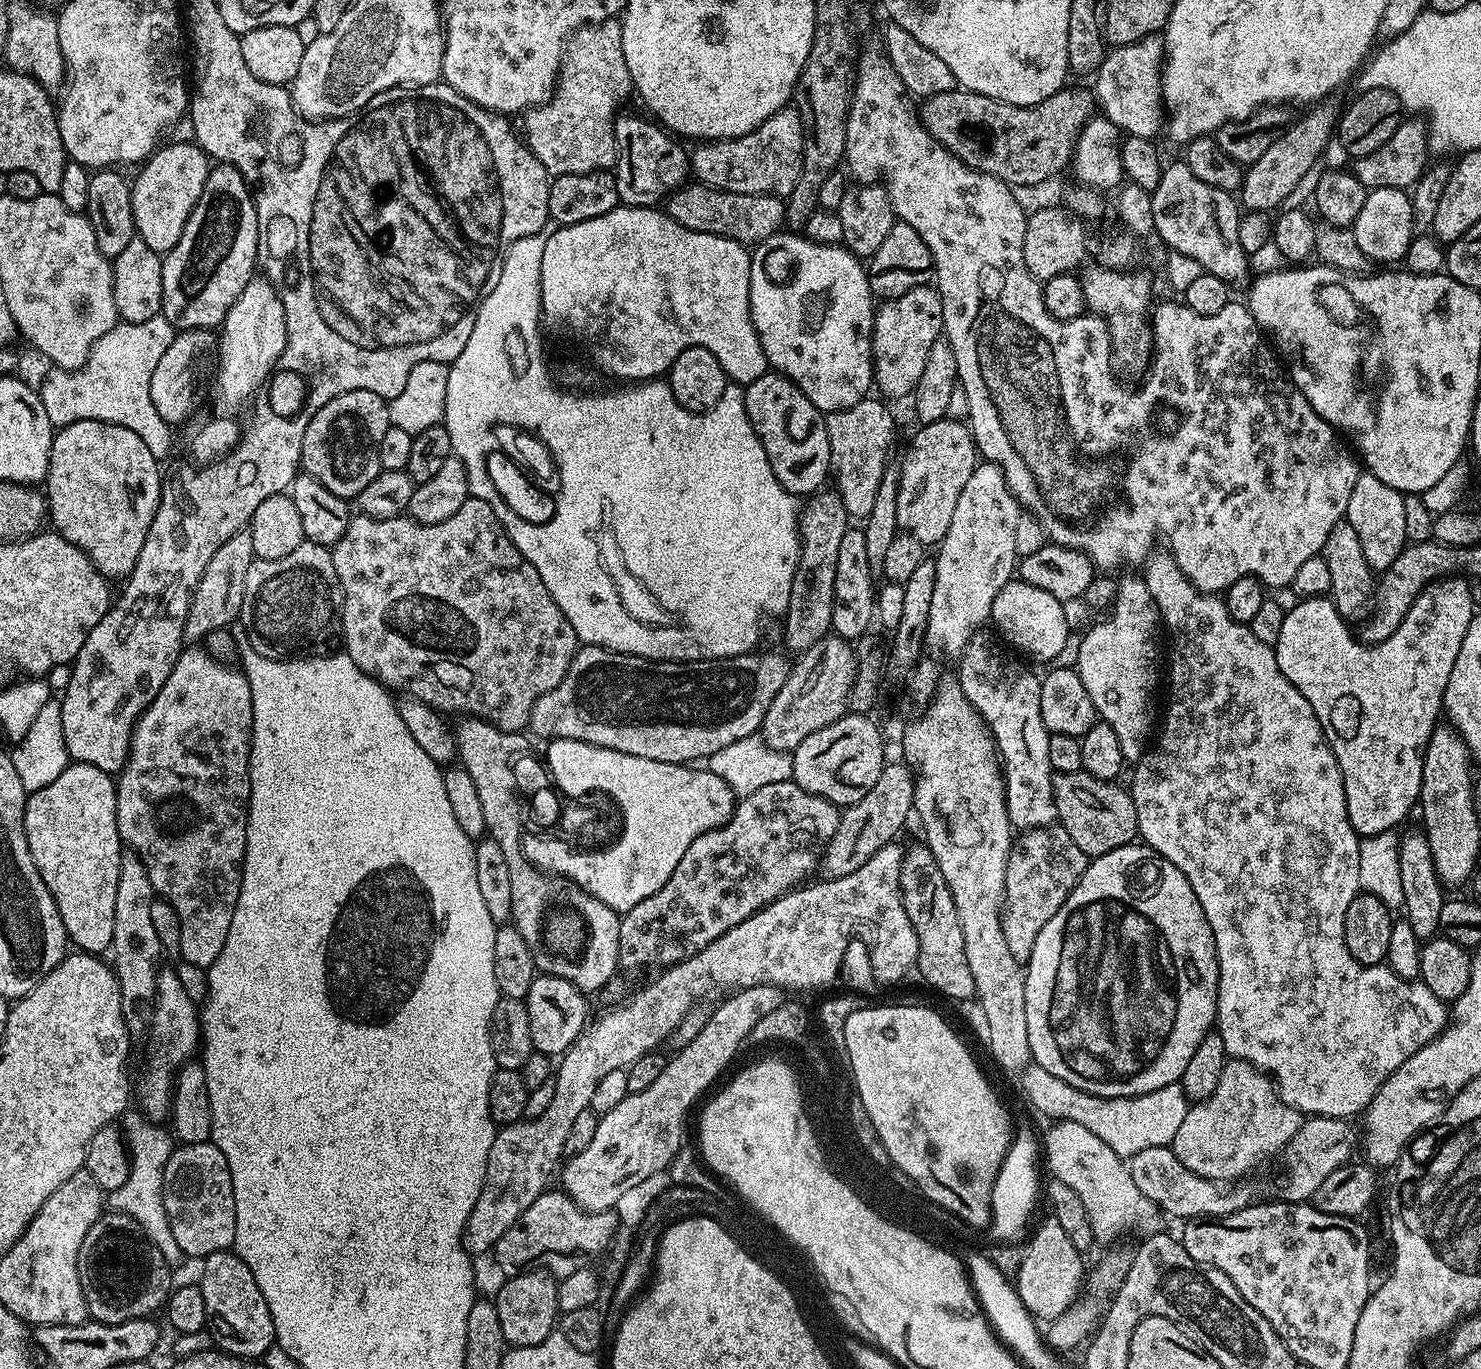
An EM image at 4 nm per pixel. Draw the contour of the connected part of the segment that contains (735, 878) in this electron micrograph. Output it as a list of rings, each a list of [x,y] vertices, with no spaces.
[[[793,779],[773,782],[770,786],[762,786],[762,790],[754,790],[754,794],[739,797],[729,820],[694,838],[694,842],[686,846],[678,866],[674,866],[674,874],[666,878],[662,890],[650,894],[650,898],[642,898],[638,906],[621,915],[618,930],[619,967],[656,967],[656,970],[664,970],[680,964],[710,946],[710,942],[722,938],[722,934],[738,926],[738,922],[746,922],[746,918],[750,918],[758,909],[765,908],[779,896],[803,885],[811,877],[808,875],[817,871],[830,838],[834,838],[838,830],[840,814],[841,809],[837,805],[818,794],[802,790],[802,786],[798,786]]]

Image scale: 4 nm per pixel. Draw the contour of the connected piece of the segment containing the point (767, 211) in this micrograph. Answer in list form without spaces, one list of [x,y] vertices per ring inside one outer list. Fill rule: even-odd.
[[[699,182],[685,183],[666,200],[667,214],[674,218],[674,222],[695,232],[728,236],[731,240],[739,240],[745,246],[755,246],[785,227],[784,206],[785,201],[779,196],[734,194]]]

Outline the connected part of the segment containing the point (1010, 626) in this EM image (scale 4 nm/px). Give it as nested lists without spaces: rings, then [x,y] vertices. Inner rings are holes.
[[[1019,578],[1008,581],[1006,586],[998,592],[998,597],[994,598],[990,620],[993,626],[995,624],[1000,630],[1003,638],[1013,645],[1010,645],[1013,649],[1018,648],[1032,659],[1038,662],[1046,662],[1045,664],[1055,661],[1058,654],[1065,649],[1066,642],[1072,638],[1072,629],[1068,621],[1066,621],[1063,601],[1054,598],[1046,590],[1041,590],[1036,586],[1030,586],[1029,583]]]

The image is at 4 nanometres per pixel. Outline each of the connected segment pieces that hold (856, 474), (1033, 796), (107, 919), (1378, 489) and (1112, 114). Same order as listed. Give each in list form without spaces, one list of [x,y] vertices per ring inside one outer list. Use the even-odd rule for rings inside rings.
[[[865,398],[846,410],[827,413],[830,434],[831,479],[836,479],[834,490],[842,498],[849,517],[866,518],[874,501],[878,498],[878,486],[882,486],[882,474],[890,467],[888,451],[896,436],[896,424],[892,412],[883,404],[885,401]]]
[[[985,634],[973,636],[972,641],[962,649],[964,656],[960,660],[958,679],[962,694],[974,706],[977,714],[984,719],[985,726],[992,731],[996,739],[996,750],[1000,753],[1000,762],[1004,770],[1004,789],[1006,806],[1013,829],[1046,828],[1056,820],[1056,807],[1052,797],[1053,771],[1050,766],[1050,746],[1048,728],[1042,722],[1042,702],[1040,701],[1039,675],[1035,676],[1024,664],[1019,664],[1011,651],[1003,652],[990,637]]]
[[[69,763],[54,782],[31,793],[24,807],[24,829],[42,882],[58,906],[69,941],[81,952],[104,954],[114,938],[114,897],[118,894],[118,870],[122,841],[116,821],[116,780],[98,766]]]
[[[1367,470],[1361,471],[1358,482],[1354,482],[1346,519],[1358,533],[1358,542],[1362,542],[1362,554],[1366,554],[1366,562],[1370,562],[1372,571],[1377,574],[1383,574],[1403,554],[1409,543],[1408,508],[1404,500],[1405,493],[1386,486],[1382,478]]]
[[[1159,35],[1144,36],[1138,42],[1133,44],[1122,44],[1113,47],[1105,55],[1100,67],[1094,73],[1096,79],[1096,88],[1094,87],[1094,99],[1098,105],[1099,111],[1114,126],[1120,128],[1121,133],[1138,138],[1152,140],[1156,135],[1161,135],[1162,125],[1166,120],[1166,113],[1160,95],[1160,78],[1162,75],[1162,65],[1164,63],[1164,42]]]

